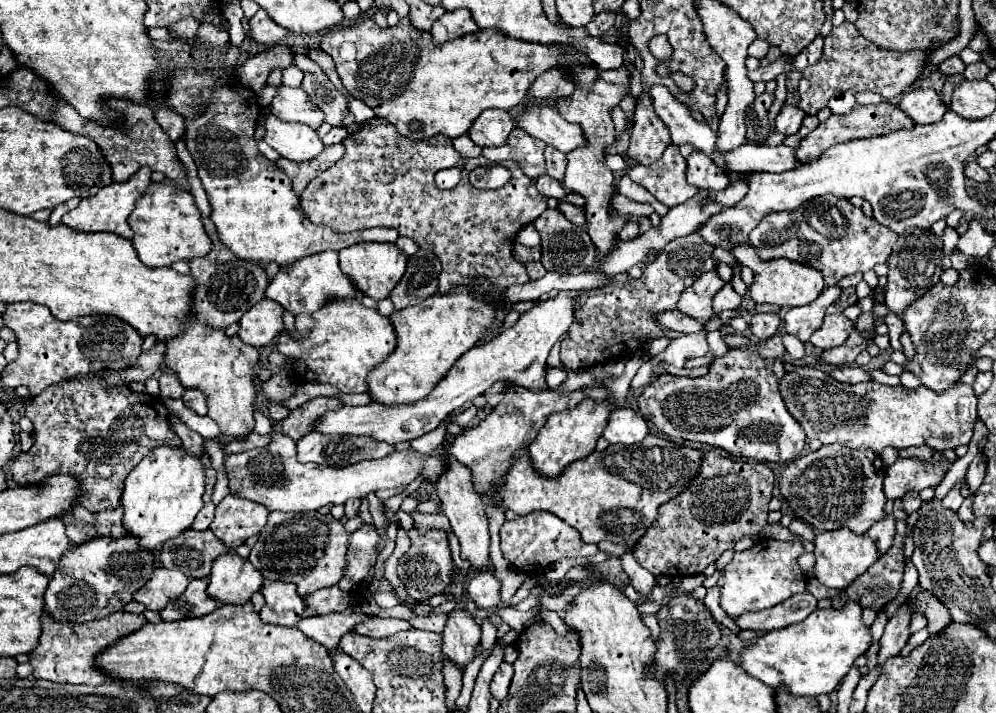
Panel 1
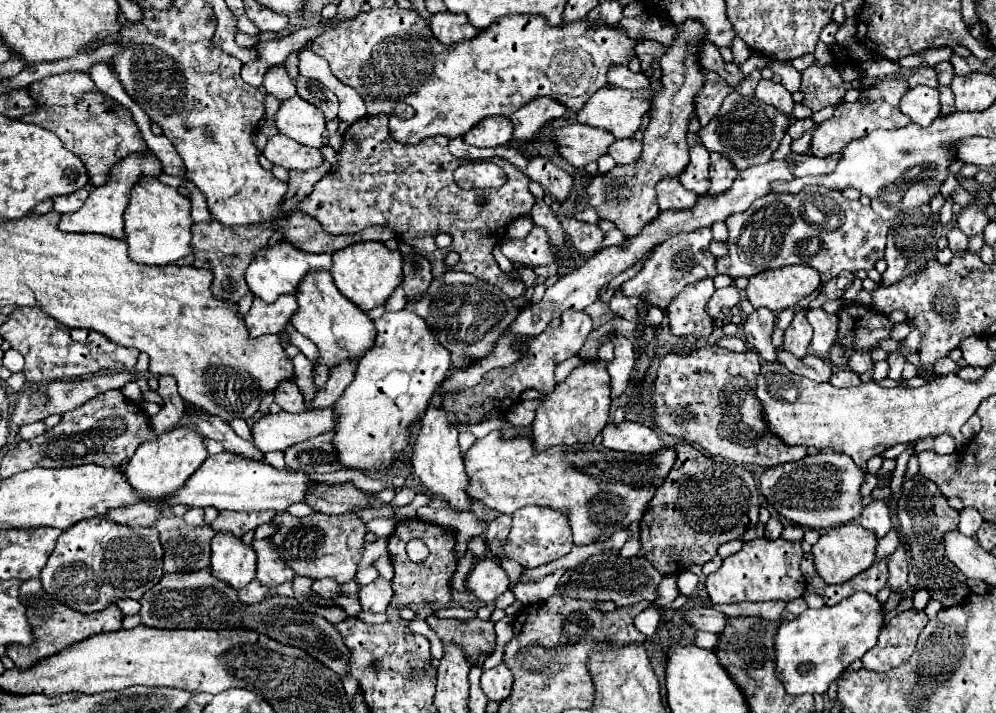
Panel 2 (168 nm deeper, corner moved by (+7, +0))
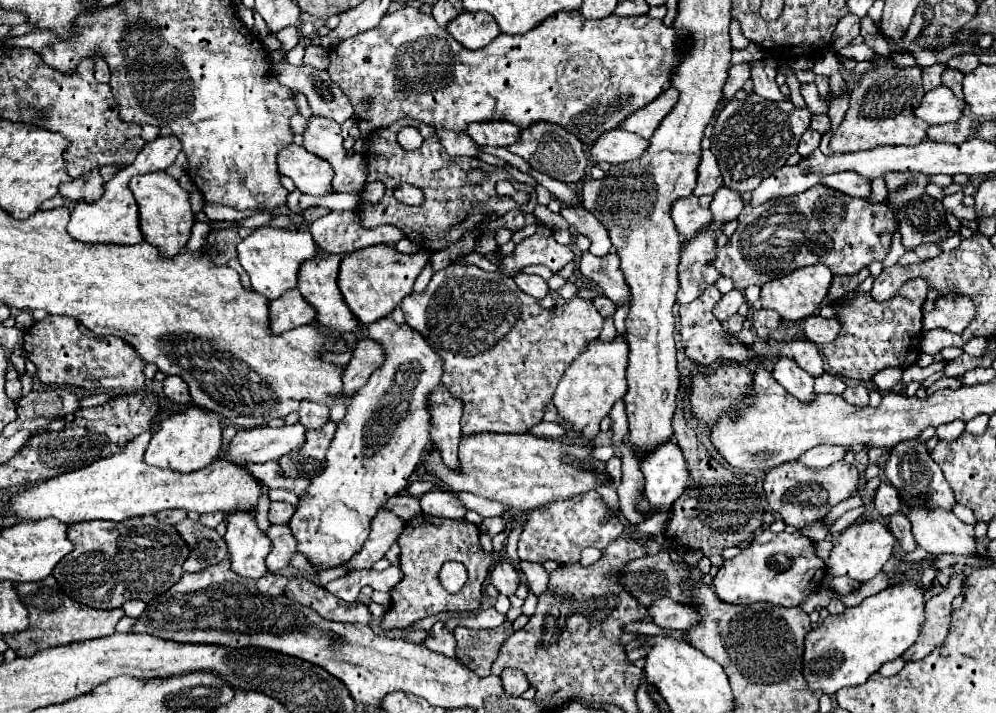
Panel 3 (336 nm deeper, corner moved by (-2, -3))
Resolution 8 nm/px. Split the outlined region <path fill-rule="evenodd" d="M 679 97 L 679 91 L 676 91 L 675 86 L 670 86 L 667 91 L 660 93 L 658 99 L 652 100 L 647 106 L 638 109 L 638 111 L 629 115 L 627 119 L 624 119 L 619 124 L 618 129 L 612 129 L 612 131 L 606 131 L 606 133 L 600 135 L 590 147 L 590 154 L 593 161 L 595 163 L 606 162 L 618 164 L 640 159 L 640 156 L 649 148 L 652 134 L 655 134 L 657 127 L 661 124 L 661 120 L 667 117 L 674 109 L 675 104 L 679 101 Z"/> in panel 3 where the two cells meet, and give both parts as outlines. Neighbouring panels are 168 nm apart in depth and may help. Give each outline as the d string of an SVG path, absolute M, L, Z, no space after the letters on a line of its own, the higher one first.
M675 86L668 87L667 91L660 93L658 99L652 100L647 106L624 119L619 128L650 140L661 120L674 109L679 97L679 91L676 91Z
M618 128L600 135L590 147L590 154L595 163L625 163L626 161L640 159L649 145L650 140Z

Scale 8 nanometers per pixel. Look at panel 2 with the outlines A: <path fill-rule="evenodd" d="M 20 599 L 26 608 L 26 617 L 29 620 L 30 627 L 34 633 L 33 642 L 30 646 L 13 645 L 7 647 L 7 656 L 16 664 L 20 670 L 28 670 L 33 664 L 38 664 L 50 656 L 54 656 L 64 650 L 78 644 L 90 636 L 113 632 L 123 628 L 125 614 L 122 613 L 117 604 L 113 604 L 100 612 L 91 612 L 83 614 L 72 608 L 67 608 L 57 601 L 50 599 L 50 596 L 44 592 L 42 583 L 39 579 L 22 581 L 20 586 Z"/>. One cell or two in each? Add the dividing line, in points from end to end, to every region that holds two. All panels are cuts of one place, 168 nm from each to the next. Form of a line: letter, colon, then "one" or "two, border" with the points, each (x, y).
A: one

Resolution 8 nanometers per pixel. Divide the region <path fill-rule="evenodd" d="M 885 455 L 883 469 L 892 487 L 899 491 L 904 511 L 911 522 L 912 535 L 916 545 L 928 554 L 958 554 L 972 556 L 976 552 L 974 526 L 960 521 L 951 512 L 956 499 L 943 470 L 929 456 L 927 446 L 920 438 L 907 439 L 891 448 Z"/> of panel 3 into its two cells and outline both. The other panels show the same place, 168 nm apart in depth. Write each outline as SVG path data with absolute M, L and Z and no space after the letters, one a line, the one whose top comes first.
M920 438L907 439L898 446L891 448L885 455L883 469L892 487L899 491L900 499L905 506L924 506L936 510L942 508L951 510L956 505L956 499L943 470L929 456L927 446Z
M905 506L905 514L911 522L912 535L916 545L922 547L928 554L958 554L965 556L972 556L976 552L976 537L974 534L974 526L967 525L963 521L960 521L951 510L944 510L942 508L936 508L936 510L929 509L924 506Z

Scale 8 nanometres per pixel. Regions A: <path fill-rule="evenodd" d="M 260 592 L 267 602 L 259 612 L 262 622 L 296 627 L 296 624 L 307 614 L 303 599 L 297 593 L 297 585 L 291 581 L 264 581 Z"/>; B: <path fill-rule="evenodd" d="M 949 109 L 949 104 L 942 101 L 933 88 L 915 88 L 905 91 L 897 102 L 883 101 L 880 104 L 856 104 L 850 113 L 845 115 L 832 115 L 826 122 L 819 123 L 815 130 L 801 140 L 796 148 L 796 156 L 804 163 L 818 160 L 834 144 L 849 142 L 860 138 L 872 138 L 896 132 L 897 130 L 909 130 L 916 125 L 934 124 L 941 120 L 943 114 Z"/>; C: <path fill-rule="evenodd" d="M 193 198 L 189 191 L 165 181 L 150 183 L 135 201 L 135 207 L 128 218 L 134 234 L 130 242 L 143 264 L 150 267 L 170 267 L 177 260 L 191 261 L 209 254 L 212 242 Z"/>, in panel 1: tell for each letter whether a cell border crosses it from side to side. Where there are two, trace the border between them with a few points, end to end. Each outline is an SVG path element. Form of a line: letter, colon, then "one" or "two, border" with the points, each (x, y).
A: one
B: two, border (897, 102), (897, 105), (915, 125)
C: one

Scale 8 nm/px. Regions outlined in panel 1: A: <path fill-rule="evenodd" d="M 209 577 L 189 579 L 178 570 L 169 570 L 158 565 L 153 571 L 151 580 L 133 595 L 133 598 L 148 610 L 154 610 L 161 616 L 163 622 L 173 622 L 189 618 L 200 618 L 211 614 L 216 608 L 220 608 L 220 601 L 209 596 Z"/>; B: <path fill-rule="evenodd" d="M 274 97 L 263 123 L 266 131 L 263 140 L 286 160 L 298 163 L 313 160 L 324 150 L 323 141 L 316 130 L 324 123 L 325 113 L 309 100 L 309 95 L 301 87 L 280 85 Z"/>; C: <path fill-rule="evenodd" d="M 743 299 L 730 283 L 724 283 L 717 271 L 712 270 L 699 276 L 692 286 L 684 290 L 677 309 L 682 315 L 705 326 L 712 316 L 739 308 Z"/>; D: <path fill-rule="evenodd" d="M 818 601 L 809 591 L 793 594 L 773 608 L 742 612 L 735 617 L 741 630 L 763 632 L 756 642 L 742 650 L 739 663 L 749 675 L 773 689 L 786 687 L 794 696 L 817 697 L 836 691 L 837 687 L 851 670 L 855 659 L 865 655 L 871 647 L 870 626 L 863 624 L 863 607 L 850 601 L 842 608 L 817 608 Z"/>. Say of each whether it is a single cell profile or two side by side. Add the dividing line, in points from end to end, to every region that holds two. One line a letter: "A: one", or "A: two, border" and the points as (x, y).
A: two, border (190, 579), (183, 591), (171, 599), (158, 612)
B: two, border (269, 114), (271, 113), (284, 121), (304, 123), (315, 131)
C: two, border (724, 283), (711, 300), (711, 308), (714, 314)
D: two, border (817, 608), (801, 621), (778, 629), (770, 629), (764, 633)

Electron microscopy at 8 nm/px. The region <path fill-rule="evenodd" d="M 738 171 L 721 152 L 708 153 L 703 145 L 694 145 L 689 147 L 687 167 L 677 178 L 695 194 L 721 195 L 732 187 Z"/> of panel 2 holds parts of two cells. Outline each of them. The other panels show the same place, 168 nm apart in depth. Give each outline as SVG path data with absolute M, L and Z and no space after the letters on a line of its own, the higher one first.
M703 145L689 147L689 162L687 167L677 176L686 190L699 195L707 195L710 189L709 179L710 153Z
M710 152L709 179L711 186L710 189L707 189L707 195L721 195L729 191L738 171L739 169L734 167L727 156L721 152Z

